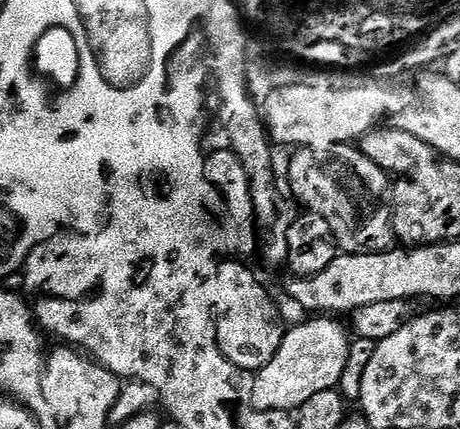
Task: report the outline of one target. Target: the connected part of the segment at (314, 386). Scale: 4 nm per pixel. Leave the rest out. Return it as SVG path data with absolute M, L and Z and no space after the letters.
M326 315L306 320L310 321L283 332L280 351L276 351L272 363L257 370L250 393L253 408L259 411L297 411L312 399L312 395L339 388L352 342L347 326Z

